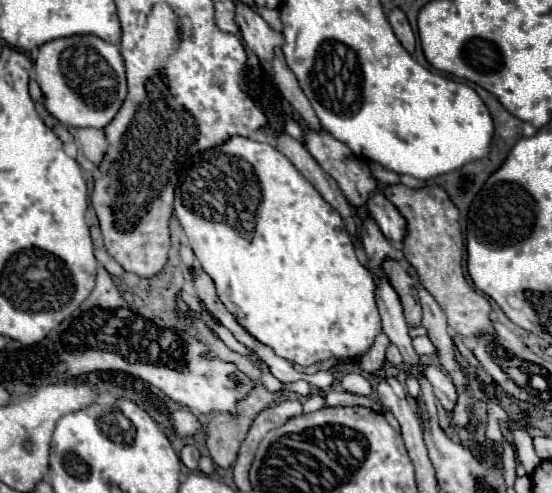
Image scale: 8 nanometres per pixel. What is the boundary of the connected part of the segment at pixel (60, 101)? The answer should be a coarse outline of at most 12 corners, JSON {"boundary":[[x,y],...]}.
{"boundary":[[97,35],[43,43],[35,79],[69,127],[105,127],[127,95]]}

